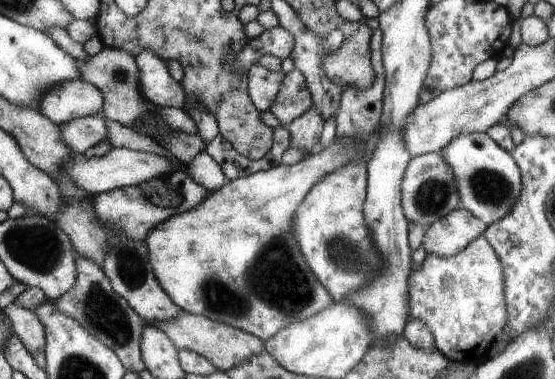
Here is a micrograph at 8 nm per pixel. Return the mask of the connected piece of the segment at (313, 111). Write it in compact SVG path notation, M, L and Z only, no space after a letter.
M313 103L301 117L284 125L291 135L291 146L307 151L304 157L309 157L312 153L309 149L316 147L320 141L325 122L321 109Z

